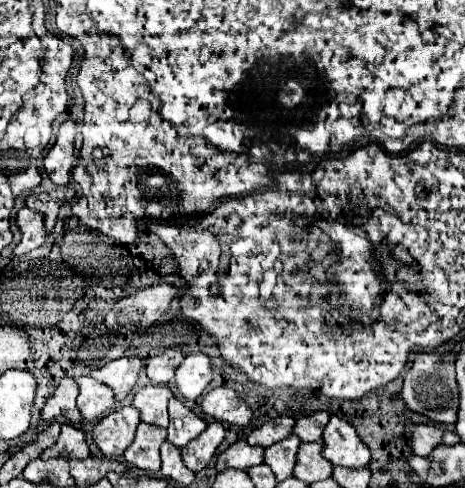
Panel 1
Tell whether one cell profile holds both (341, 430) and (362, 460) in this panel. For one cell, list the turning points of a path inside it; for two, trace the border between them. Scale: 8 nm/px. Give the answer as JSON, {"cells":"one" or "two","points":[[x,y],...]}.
{"cells":"one","points":[[351,443],[354,453]]}

